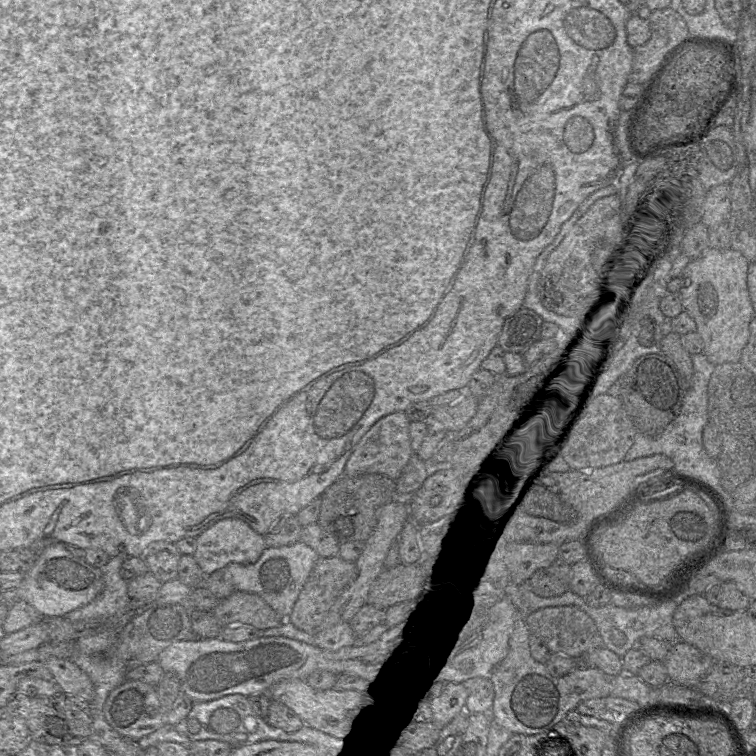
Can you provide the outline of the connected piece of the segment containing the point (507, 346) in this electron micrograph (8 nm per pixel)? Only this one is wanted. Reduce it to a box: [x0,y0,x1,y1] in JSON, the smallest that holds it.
[499,307,543,353]

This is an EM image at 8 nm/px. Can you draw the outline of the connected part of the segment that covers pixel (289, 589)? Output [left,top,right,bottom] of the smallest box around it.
[224,541,320,620]

